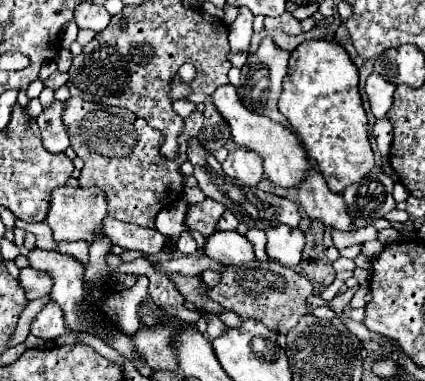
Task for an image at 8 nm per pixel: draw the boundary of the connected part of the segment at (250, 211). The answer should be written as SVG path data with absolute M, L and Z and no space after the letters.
M194 137L188 141L188 161L192 163L194 167L194 177L198 181L198 187L206 193L206 197L218 201L218 203L224 203L226 209L230 209L238 221L246 223L248 227L258 227L258 229L268 229L268 227L276 227L276 223L284 223L284 225L290 225L290 227L298 227L298 221L300 221L300 213L298 213L298 207L284 199L284 197L278 197L278 195L272 195L272 193L264 193L260 191L258 187L238 187L232 183L232 179L228 179L220 167L220 163L216 161L216 157Z

